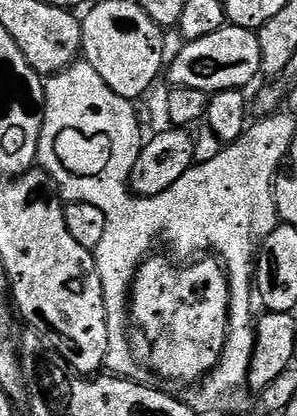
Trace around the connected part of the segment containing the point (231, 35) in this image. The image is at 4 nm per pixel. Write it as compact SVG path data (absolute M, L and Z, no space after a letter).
M226 26L215 30L215 34L207 34L207 38L188 41L184 47L185 49L183 49L174 60L172 57L171 63L168 65L167 76L169 72L170 81L168 83L170 85L179 88L203 90L210 94L215 92L232 92L234 90L248 89L248 84L251 83L256 76L260 77L262 75L259 38L257 37L257 32L252 28Z

